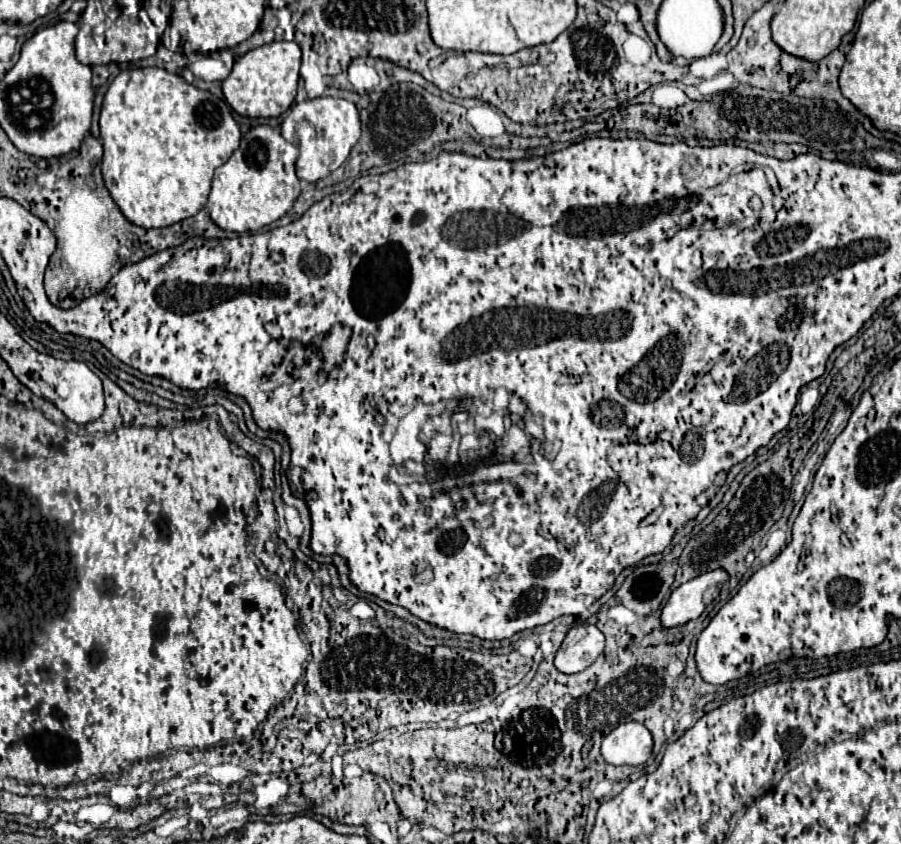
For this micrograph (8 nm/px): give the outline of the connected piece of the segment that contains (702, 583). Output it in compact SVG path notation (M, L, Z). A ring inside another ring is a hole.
M710 570L698 578L692 578L690 582L680 584L662 608L662 626L670 628L696 620L704 612L706 604L710 604L720 594L718 586L728 578L730 576L726 570Z

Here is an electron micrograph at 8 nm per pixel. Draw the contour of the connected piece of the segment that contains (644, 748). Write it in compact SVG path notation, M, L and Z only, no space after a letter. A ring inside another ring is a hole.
M626 722L602 740L602 756L610 764L638 766L652 754L652 734L640 722Z

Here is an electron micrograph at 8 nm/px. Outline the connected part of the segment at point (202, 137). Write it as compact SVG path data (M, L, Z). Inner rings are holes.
M134 68L134 70L124 70L120 72L114 82L110 84L106 96L104 96L104 104L102 104L102 114L100 114L100 138L104 144L104 160L102 160L102 176L106 182L106 188L112 196L112 200L118 204L118 208L122 210L122 214L136 226L142 228L164 228L170 224L176 224L184 218L196 216L204 204L208 202L208 194L210 194L210 182L212 182L212 174L218 166L222 166L230 154L240 146L240 128L236 124L236 120L232 118L230 106L222 100L216 98L214 94L206 92L206 90L198 90L196 86L188 84L182 76L172 74L164 68Z

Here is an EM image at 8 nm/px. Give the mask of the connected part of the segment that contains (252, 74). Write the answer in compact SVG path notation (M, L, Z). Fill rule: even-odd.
M270 42L254 48L234 62L230 76L222 82L226 102L240 114L250 118L272 118L284 114L294 98L300 70L300 46L296 42Z

